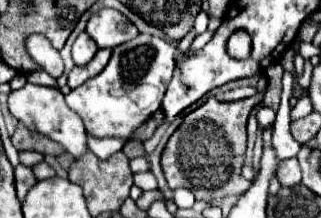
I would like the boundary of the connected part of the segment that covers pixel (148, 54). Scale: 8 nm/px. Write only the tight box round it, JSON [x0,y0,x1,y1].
[65,33,177,137]

